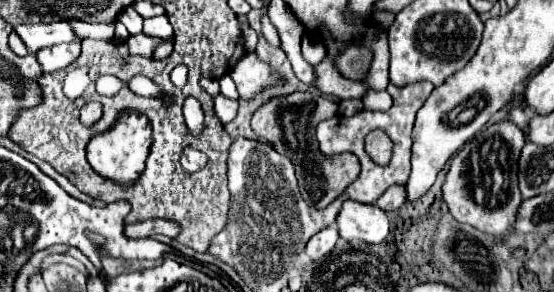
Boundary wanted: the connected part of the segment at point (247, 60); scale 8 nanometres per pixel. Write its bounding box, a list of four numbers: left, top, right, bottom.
[230,53,280,99]

